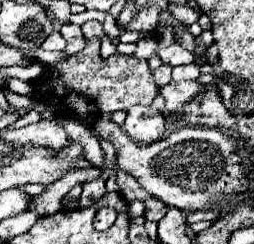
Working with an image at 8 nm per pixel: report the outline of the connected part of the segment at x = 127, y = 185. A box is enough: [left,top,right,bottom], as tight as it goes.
[116,167,150,201]

